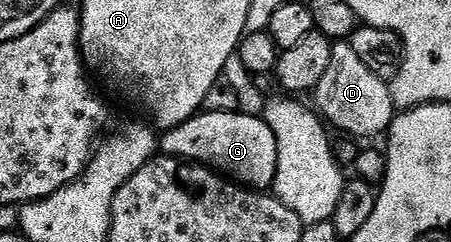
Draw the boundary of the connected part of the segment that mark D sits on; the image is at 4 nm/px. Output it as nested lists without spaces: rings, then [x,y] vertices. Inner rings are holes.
[[[333,43],[330,64],[322,74],[314,93],[314,108],[333,129],[345,132],[348,136],[380,136],[387,133],[398,109],[392,101],[389,81],[378,78],[354,54],[351,43]]]

